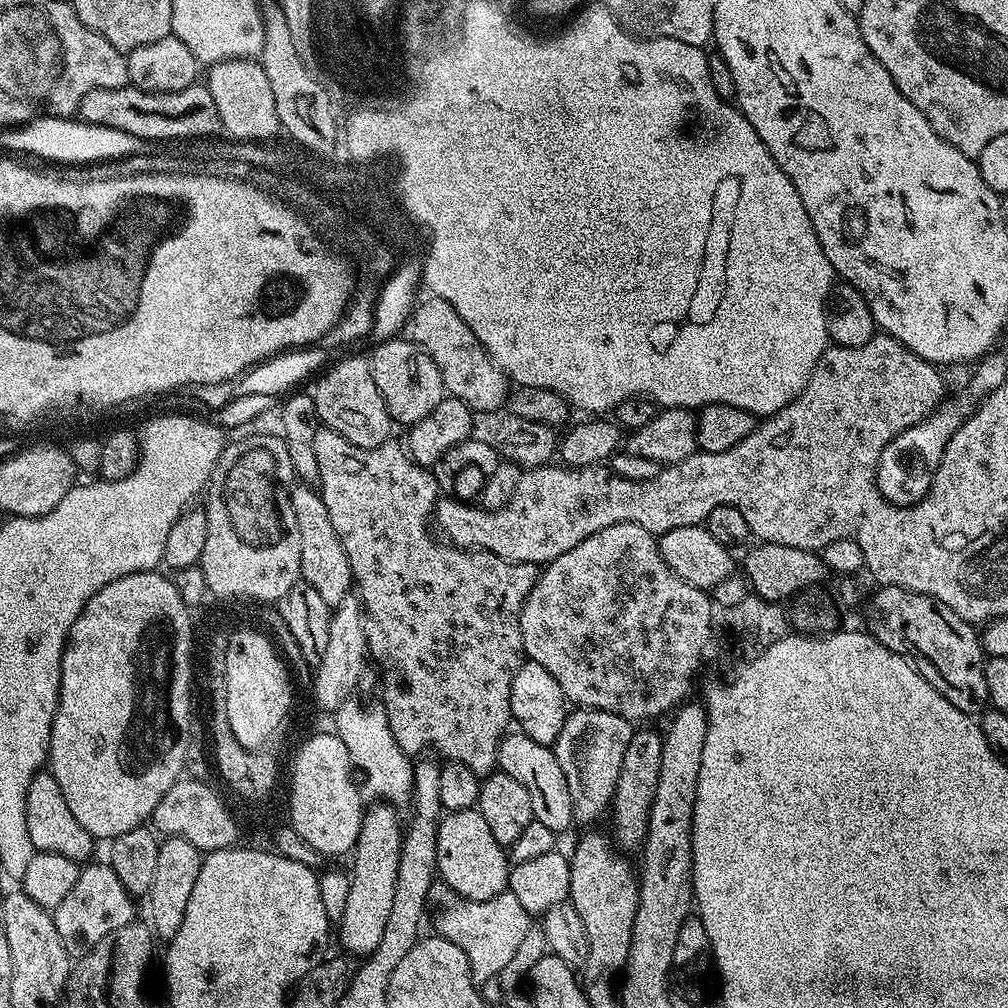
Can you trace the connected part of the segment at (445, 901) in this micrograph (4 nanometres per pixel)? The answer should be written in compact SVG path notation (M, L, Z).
M436 882L429 889L428 898L431 907L440 911L436 916L435 931L442 938L454 942L454 946L462 946L470 962L473 983L476 984L500 974L514 957L530 925L528 912L522 910L518 898L507 890L489 900L466 900L443 882Z

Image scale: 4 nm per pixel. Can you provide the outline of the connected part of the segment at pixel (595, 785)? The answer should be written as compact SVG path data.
M579 707L565 715L562 730L552 749L570 789L572 820L577 827L589 827L593 825L590 823L607 813L633 731L631 721L609 711Z

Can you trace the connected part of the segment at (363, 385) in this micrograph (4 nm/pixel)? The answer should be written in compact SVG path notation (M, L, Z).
M348 356L329 372L320 374L315 377L316 385L310 388L317 421L359 448L377 448L379 444L389 443L394 421L386 410L386 402L382 402L382 394L378 394L378 386L374 386L368 356Z

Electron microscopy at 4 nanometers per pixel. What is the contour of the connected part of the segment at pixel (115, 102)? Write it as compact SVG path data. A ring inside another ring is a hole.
M197 82L177 92L144 92L141 88L99 88L82 98L79 119L94 126L113 127L134 134L144 142L150 140L180 140L189 142L212 138L221 131L218 110L210 90Z

